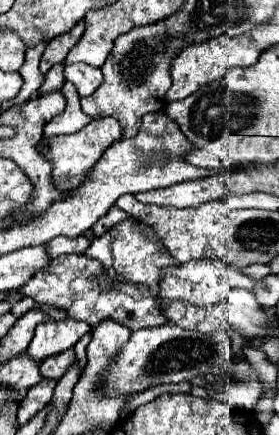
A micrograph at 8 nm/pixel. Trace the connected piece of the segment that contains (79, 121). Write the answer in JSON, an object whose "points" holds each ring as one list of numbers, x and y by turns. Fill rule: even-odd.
{"points":[[67,81,63,85,63,95,67,99,67,107,61,115,53,117,47,125,45,125,45,131,43,131,43,139,37,146,39,153,41,153,45,147,44,143,47,143,51,137,57,137,57,135,67,135,67,133,77,133,81,127,85,127,91,117,85,115,81,111,81,105,79,105,79,95,77,95,77,89]]}

